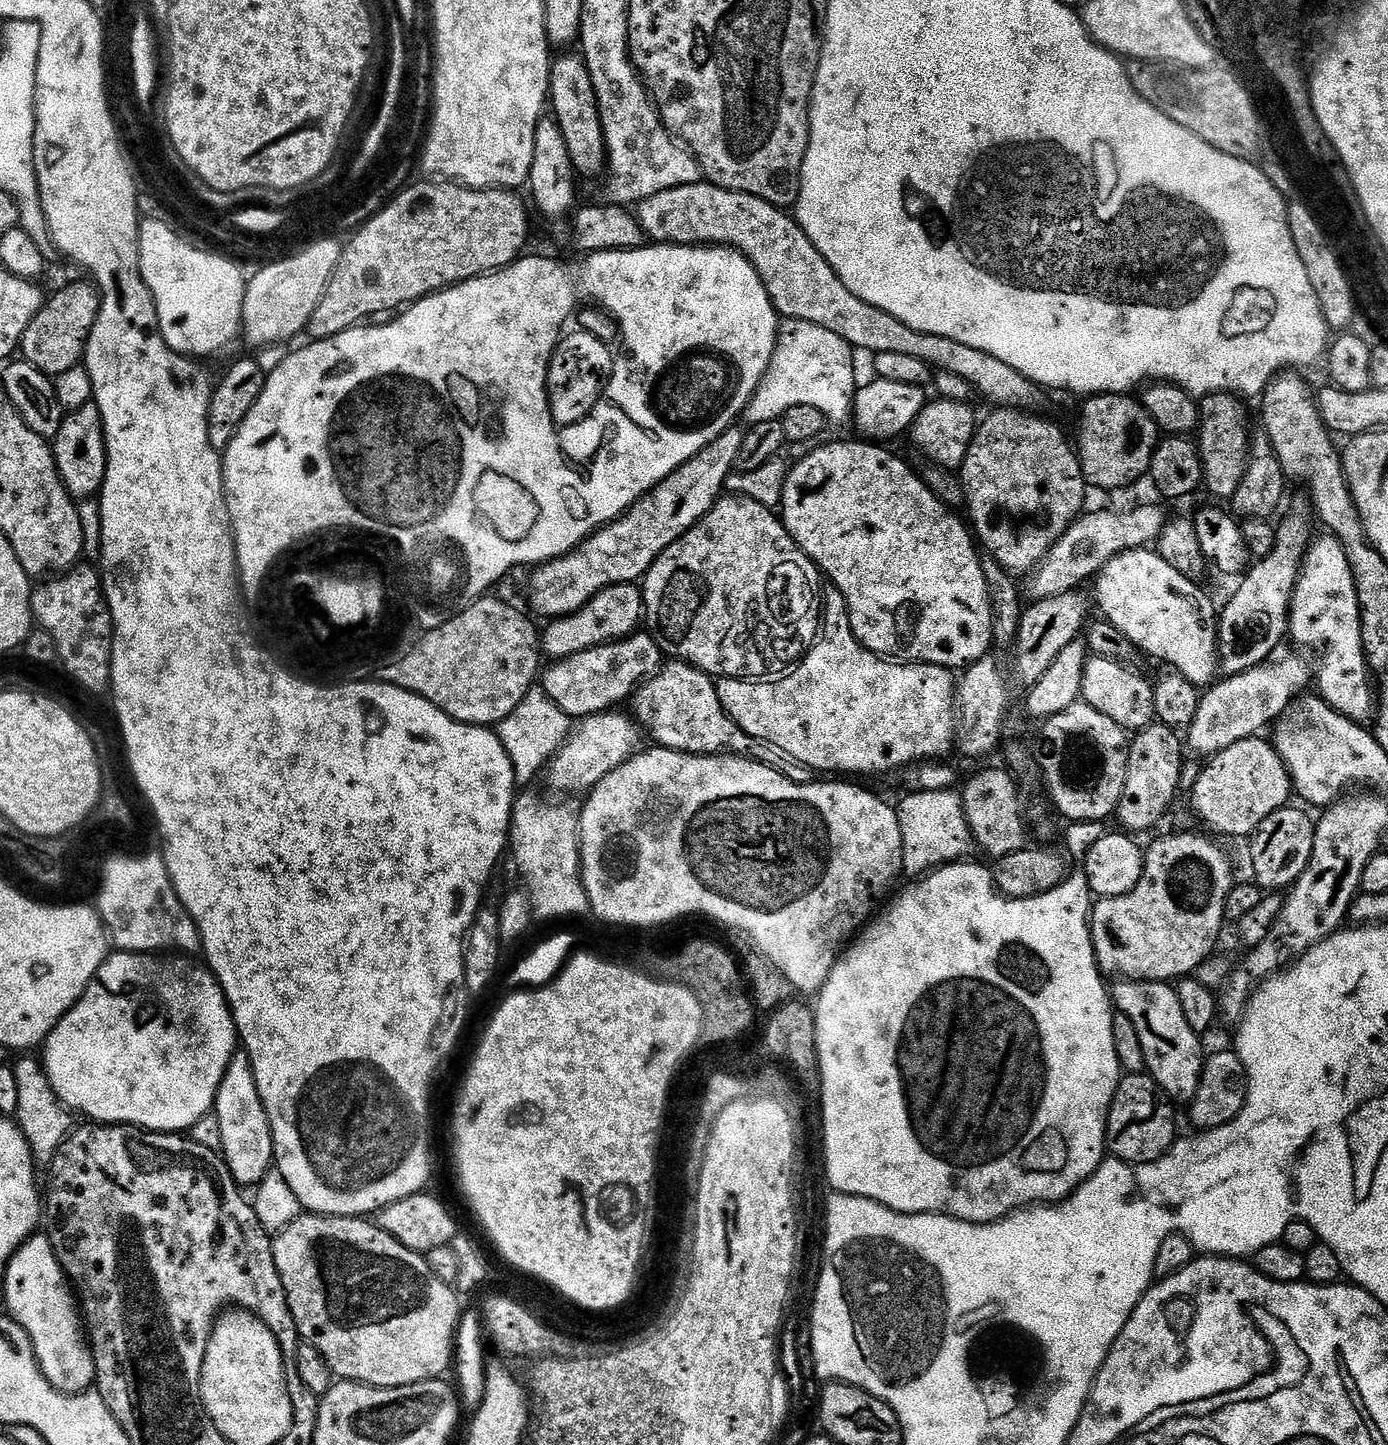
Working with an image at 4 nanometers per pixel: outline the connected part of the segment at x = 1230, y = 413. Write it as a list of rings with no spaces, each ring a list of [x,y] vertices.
[[[1214,392],[1211,396],[1203,397],[1198,404],[1198,451],[1202,461],[1202,480],[1214,495],[1224,498],[1236,493],[1246,467],[1244,455],[1248,452],[1248,432],[1244,429],[1244,412],[1239,402],[1235,395]]]

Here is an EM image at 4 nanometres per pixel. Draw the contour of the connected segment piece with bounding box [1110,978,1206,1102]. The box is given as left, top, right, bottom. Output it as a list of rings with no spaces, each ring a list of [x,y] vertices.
[[[1124,978],[1110,995],[1119,1015],[1134,1022],[1138,1030],[1138,1042],[1142,1042],[1142,1054],[1146,1054],[1146,1072],[1160,1087],[1169,1101],[1191,1101],[1198,1090],[1200,1075],[1204,1069],[1206,1051],[1200,1045],[1201,1037],[1191,1029],[1182,1012],[1182,1003],[1171,983],[1147,978]]]

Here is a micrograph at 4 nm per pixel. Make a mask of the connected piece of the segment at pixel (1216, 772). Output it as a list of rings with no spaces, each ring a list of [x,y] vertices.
[[[1249,738],[1234,742],[1229,748],[1224,748],[1211,757],[1209,764],[1200,769],[1197,784],[1190,791],[1192,804],[1196,812],[1216,832],[1224,836],[1251,837],[1256,827],[1262,823],[1274,810],[1285,807],[1289,803],[1288,795],[1293,795],[1292,780],[1288,777],[1286,766],[1267,739]]]

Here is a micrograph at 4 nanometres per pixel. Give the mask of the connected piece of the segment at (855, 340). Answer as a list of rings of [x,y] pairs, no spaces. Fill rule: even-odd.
[[[686,184],[644,197],[635,205],[634,219],[652,242],[727,246],[741,252],[754,266],[758,278],[762,278],[766,294],[770,294],[781,317],[826,326],[830,334],[838,334],[845,344],[853,349],[865,348],[869,354],[897,352],[922,360],[929,366],[937,364],[940,372],[962,378],[972,387],[973,393],[981,392],[996,406],[1024,406],[1032,396],[1032,381],[1006,366],[1006,362],[994,358],[994,354],[974,350],[974,346],[962,346],[962,342],[938,334],[914,330],[906,326],[906,322],[898,322],[898,318],[886,314],[886,310],[862,302],[858,294],[850,294],[838,274],[834,274],[830,262],[818,254],[814,242],[806,238],[795,219],[785,209],[775,208],[762,198],[720,188],[717,184]]]

